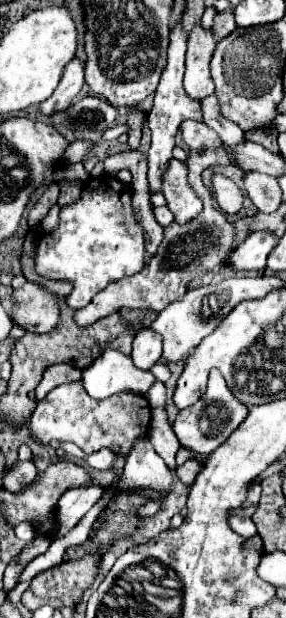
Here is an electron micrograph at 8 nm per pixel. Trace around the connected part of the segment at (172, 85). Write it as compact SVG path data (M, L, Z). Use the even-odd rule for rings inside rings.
M178 26L178 28L172 30L170 48L168 48L168 66L162 72L160 84L156 88L154 106L152 106L150 114L148 114L148 126L152 130L152 146L148 150L148 188L150 188L150 194L162 192L162 176L166 172L166 164L172 158L172 148L174 148L174 140L176 140L178 126L184 120L202 120L200 102L198 100L192 100L190 96L186 96L184 86L182 86L184 54L186 54L186 34L184 34L182 26Z

